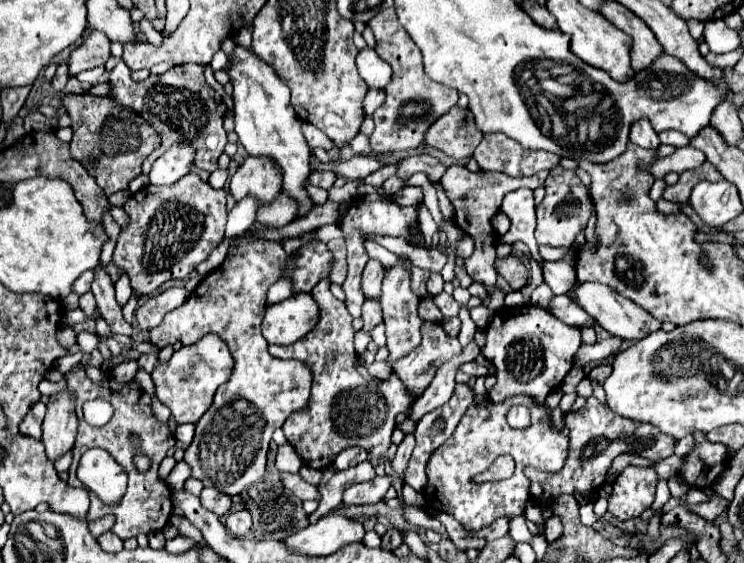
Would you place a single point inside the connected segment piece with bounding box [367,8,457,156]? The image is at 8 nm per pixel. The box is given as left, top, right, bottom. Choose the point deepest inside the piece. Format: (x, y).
(413, 101)

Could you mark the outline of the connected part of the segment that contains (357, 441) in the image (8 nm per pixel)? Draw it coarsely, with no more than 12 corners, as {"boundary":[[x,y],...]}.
{"boundary":[[313,292],[319,322],[275,358],[313,370],[309,410],[283,434],[303,464],[351,446],[385,458],[411,396],[355,370],[353,318]]}

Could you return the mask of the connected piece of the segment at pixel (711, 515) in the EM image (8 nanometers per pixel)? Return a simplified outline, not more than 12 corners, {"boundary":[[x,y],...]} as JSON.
{"boundary":[[717,494],[707,504],[691,508],[701,518],[713,522],[727,508]]}

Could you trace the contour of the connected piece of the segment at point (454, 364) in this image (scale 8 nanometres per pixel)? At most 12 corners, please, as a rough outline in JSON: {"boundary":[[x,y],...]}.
{"boundary":[[475,340],[437,370],[431,386],[415,400],[411,418],[449,402],[459,366],[475,360]]}

